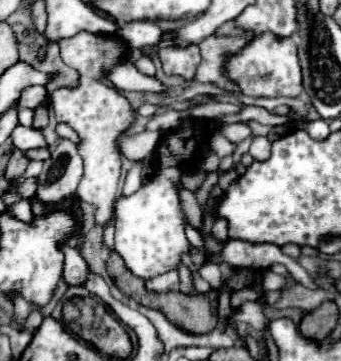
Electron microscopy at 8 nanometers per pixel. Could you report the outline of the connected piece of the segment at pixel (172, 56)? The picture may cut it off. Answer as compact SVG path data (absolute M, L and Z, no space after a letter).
M165 34L163 38L163 48L161 48L161 64L163 64L163 72L167 76L175 74L175 76L183 76L185 80L193 80L195 76L195 68L201 62L199 56L199 46L191 44L187 48L175 48L171 46L173 34Z

